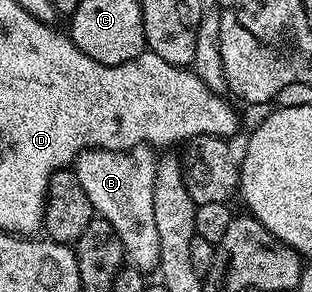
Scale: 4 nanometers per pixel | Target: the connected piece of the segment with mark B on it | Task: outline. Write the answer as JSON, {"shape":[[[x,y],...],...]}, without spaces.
{"shape":[[[153,148],[89,149],[76,156],[74,172],[95,214],[114,225],[122,237],[127,262],[139,271],[155,272],[158,261],[158,229],[154,225],[154,173],[158,155]]]}

